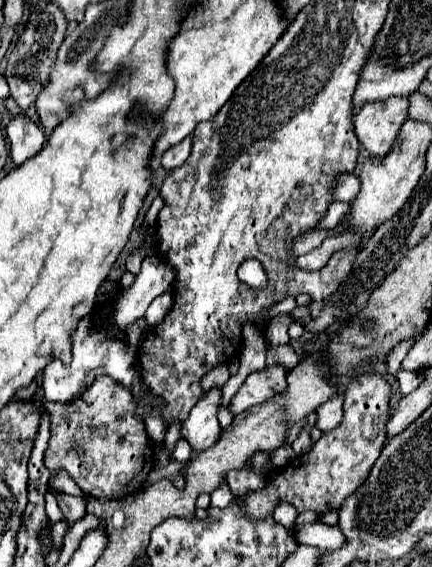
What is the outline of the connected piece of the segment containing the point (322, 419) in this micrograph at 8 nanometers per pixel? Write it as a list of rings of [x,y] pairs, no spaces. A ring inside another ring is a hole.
[[[336,393],[336,395],[332,395],[324,405],[320,405],[320,407],[316,409],[316,415],[318,415],[316,427],[318,427],[320,431],[334,429],[334,427],[342,421],[342,401],[344,401],[342,393]]]

